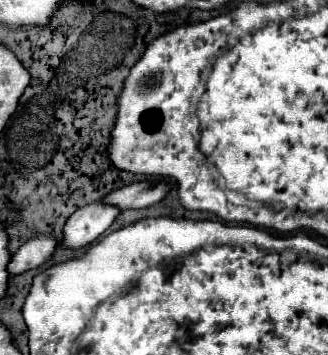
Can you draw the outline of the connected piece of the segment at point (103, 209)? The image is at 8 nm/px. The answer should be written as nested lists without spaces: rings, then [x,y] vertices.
[[[101,202],[79,208],[63,226],[63,248],[79,250],[93,244],[113,224],[117,214],[117,208],[103,206]]]

